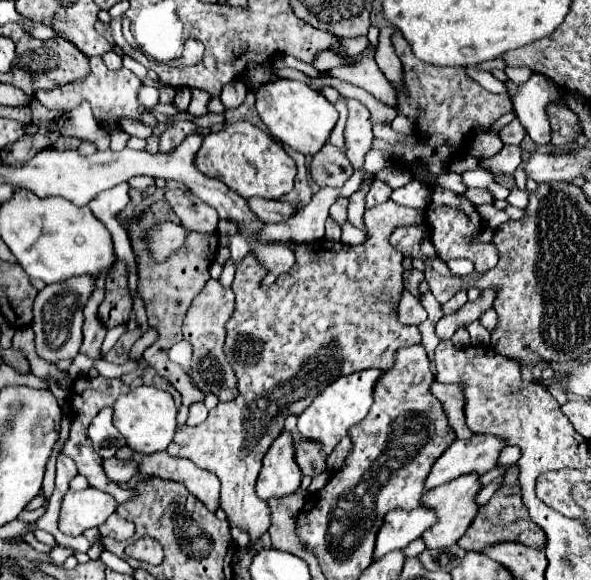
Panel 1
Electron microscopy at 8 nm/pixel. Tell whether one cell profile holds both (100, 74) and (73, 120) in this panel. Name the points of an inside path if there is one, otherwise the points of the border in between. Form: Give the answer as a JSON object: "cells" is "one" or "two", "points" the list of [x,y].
{"cells":"two","points":[[65,111],[76,108],[78,103],[81,103],[83,100],[88,100],[97,122],[102,126]]}

